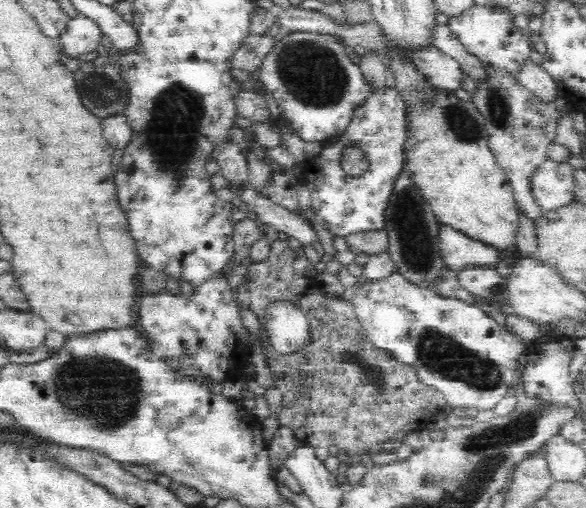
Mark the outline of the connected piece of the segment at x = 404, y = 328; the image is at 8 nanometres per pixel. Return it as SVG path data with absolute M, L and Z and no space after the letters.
M398 270L377 281L367 280L353 294L350 303L370 342L376 348L391 353L395 360L416 368L422 383L436 388L444 396L448 409L476 408L480 411L496 407L511 388L517 358L526 353L528 346L517 332L488 315L483 306L456 297L440 297L430 286L414 284Z

